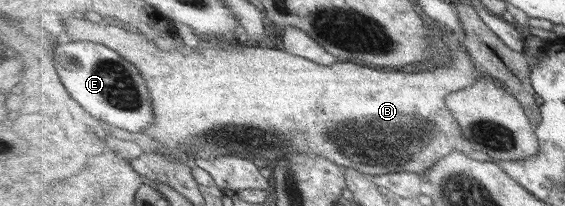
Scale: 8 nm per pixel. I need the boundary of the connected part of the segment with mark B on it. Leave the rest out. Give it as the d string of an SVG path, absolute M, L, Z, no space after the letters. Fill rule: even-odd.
M58 18L53 19L51 22L55 24L59 30L59 36L67 36L65 30L69 30L69 34L73 36L73 40L89 41L96 44L103 44L112 50L115 50L120 56L129 60L139 68L141 74L144 75L145 80L149 82L149 92L153 94L153 110L157 114L157 121L155 124L149 126L147 134L159 142L157 146L157 152L167 156L169 160L179 160L179 162L189 162L189 158L193 158L196 162L199 158L217 158L217 156L241 156L241 158L255 160L255 158L263 159L271 166L276 165L277 161L281 158L291 157L291 154L311 154L316 156L323 156L323 158L329 158L333 160L340 167L353 168L359 170L368 176L378 174L393 174L393 172L416 172L425 175L426 171L433 166L441 158L461 150L463 154L468 155L469 158L480 159L481 161L487 161L490 159L488 154L475 150L459 122L457 122L456 116L451 110L449 110L447 94L451 94L453 91L457 92L463 90L471 85L475 85L477 79L481 79L479 72L477 72L477 64L473 63L473 58L465 51L466 48L457 42L457 35L453 30L447 28L445 24L440 24L433 19L427 21L433 24L438 30L441 31L441 39L443 43L446 43L451 56L451 61L447 66L439 66L425 70L425 72L419 72L419 74L405 74L405 72L383 72L383 70L373 70L374 67L363 66L357 64L357 62L341 62L337 61L331 66L323 66L322 64L313 62L312 60L299 57L288 53L283 50L276 50L274 48L234 48L233 50L223 50L223 48L217 48L215 46L205 46L198 48L197 50L191 50L185 47L177 47L176 49L165 52L159 50L159 46L155 46L153 41L149 41L146 36L141 32L129 32L122 27L121 23L109 25L106 22L93 22L89 19L81 20L81 18Z

